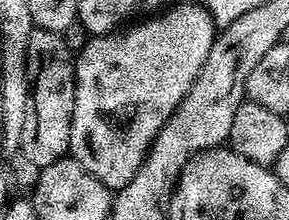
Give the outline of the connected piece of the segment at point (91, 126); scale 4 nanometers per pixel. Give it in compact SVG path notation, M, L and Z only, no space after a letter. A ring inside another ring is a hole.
M144 20L136 24L141 26L128 28L133 30L125 29L123 33L92 38L80 58L75 59L76 107L70 152L80 161L77 163L83 169L93 174L111 192L119 192L134 180L156 138L167 127L167 122L196 82L198 67L206 54L198 44L196 33L185 32L178 24L167 26L164 22L156 21L160 20Z

